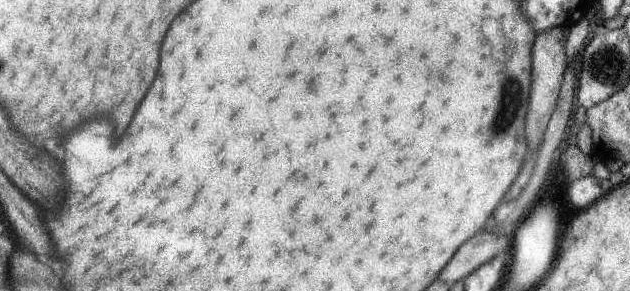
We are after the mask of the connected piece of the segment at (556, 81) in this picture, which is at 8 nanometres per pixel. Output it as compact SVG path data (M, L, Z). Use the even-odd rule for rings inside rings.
M561 26L552 27L551 30L543 30L536 32L536 41L533 46L533 85L532 98L529 99L527 113L527 137L528 146L531 148L529 154L539 149L543 142L543 133L546 133L545 127L548 127L552 119L552 113L556 110L557 102L559 101L559 89L563 86L564 74L567 73L567 41L568 37L564 33L565 29Z

